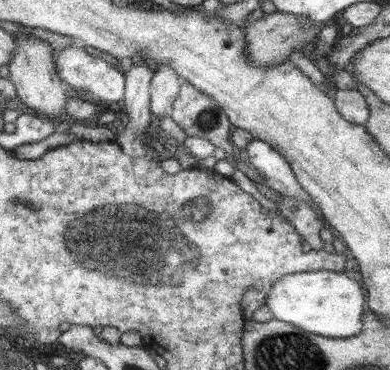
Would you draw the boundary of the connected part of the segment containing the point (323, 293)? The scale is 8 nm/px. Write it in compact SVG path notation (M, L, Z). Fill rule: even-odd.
M316 271L281 276L264 296L271 318L304 329L315 336L350 338L363 327L364 294L360 286L343 273Z

